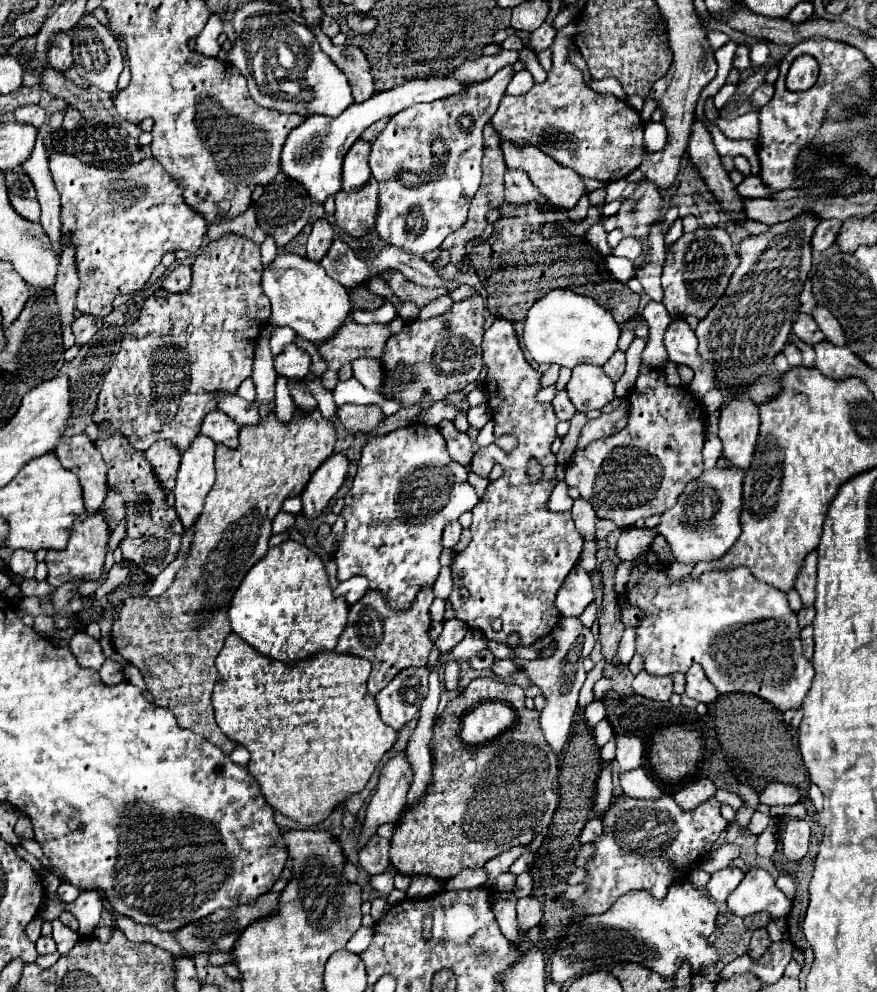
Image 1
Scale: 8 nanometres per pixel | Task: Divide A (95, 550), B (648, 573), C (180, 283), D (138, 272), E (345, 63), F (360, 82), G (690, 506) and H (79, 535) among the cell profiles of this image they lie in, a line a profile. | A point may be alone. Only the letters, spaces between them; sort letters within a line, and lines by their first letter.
A H
B
C
D
E F
G

